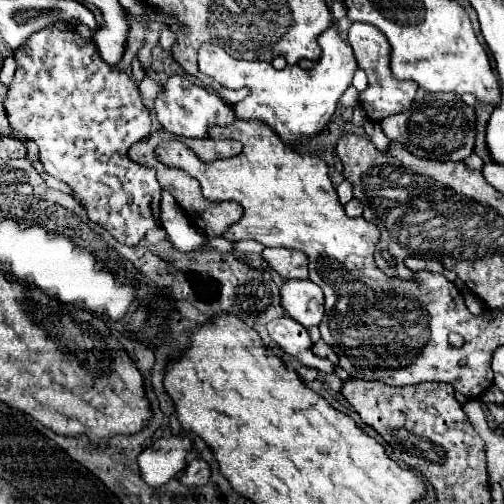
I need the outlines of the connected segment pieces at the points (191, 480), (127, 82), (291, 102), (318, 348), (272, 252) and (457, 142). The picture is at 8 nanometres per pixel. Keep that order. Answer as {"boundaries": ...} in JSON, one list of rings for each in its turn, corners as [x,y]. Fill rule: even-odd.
{"boundaries":[[[[193,460],[187,464],[183,474],[179,476],[179,482],[185,486],[201,486],[209,480],[209,466],[203,460]]],[[[43,28],[41,32],[35,32],[35,36],[31,36],[31,40],[27,40],[27,44],[23,44],[23,48],[17,48],[13,50],[13,58],[17,62],[17,70],[15,70],[15,76],[11,80],[11,84],[7,86],[7,96],[3,100],[3,106],[7,110],[7,116],[9,116],[9,122],[11,122],[11,128],[25,134],[29,140],[33,140],[39,148],[39,160],[45,168],[47,174],[51,174],[53,178],[57,180],[63,180],[71,190],[73,190],[73,198],[79,200],[83,204],[83,208],[87,210],[87,216],[91,222],[99,224],[101,228],[105,228],[119,244],[125,244],[125,246],[137,246],[145,234],[149,230],[157,230],[161,228],[159,224],[159,202],[161,202],[161,186],[155,178],[155,168],[149,168],[149,166],[141,166],[141,164],[135,164],[129,156],[127,156],[127,150],[131,144],[139,142],[139,140],[145,140],[149,134],[151,134],[151,112],[145,108],[145,104],[141,102],[141,94],[139,94],[139,86],[137,82],[127,76],[121,68],[113,68],[109,64],[105,64],[93,44],[93,34],[79,34],[77,30],[67,30],[67,28]]],[[[331,26],[323,36],[319,36],[321,44],[321,60],[311,70],[303,70],[301,66],[285,66],[283,70],[275,70],[271,62],[265,60],[237,60],[231,58],[221,46],[203,44],[199,48],[199,70],[213,80],[221,82],[229,88],[247,86],[251,92],[239,104],[233,104],[233,112],[237,120],[265,120],[287,146],[303,144],[315,138],[329,122],[333,112],[337,110],[337,102],[347,90],[357,70],[357,62],[351,46],[339,36],[337,28]]],[[[319,340],[317,344],[313,344],[313,354],[315,356],[319,356],[319,358],[327,358],[327,360],[331,360],[333,364],[337,362],[337,356],[335,356],[335,352],[323,342],[323,340]]],[[[265,248],[263,258],[275,272],[279,272],[287,280],[309,280],[307,256],[303,256],[303,252],[299,250]]],[[[419,92],[411,108],[389,116],[381,122],[383,132],[391,140],[399,140],[411,154],[431,160],[465,160],[475,146],[475,108],[467,106],[457,94],[425,94]]]]}

